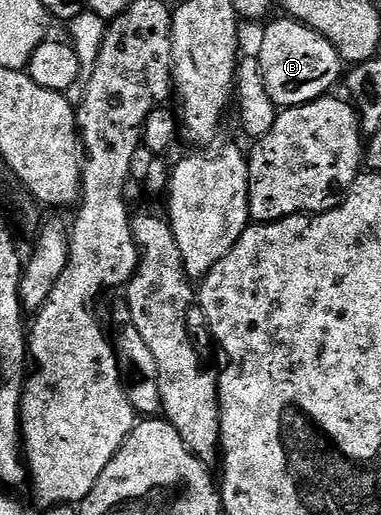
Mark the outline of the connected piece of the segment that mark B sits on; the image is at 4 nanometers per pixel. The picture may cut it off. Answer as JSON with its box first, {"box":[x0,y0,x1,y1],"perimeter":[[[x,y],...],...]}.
{"box":[257,17,345,109],"perimeter":[[[290,17],[282,18],[264,29],[257,54],[269,97],[275,102],[276,108],[286,109],[324,98],[338,79],[340,82],[345,64],[335,46],[324,35]]]}

